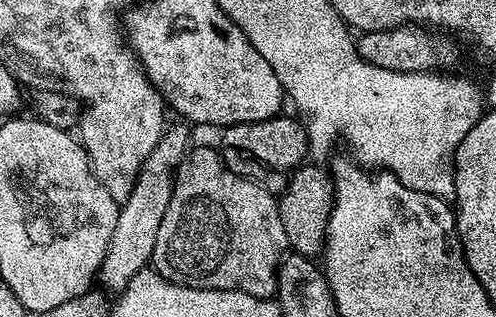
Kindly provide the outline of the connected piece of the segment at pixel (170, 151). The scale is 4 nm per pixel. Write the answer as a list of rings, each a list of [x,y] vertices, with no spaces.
[[[185,123],[177,124],[181,125],[170,124],[166,128],[159,143],[155,143],[151,155],[143,159],[143,167],[139,167],[135,187],[131,187],[131,195],[127,195],[127,199],[120,202],[115,219],[115,232],[111,234],[111,243],[107,243],[107,255],[103,255],[99,274],[99,285],[110,289],[113,295],[120,294],[137,272],[152,262],[155,239],[159,239],[159,223],[163,223],[163,215],[167,215],[167,203],[171,203],[173,177],[177,174],[181,160],[191,148],[190,126]]]

